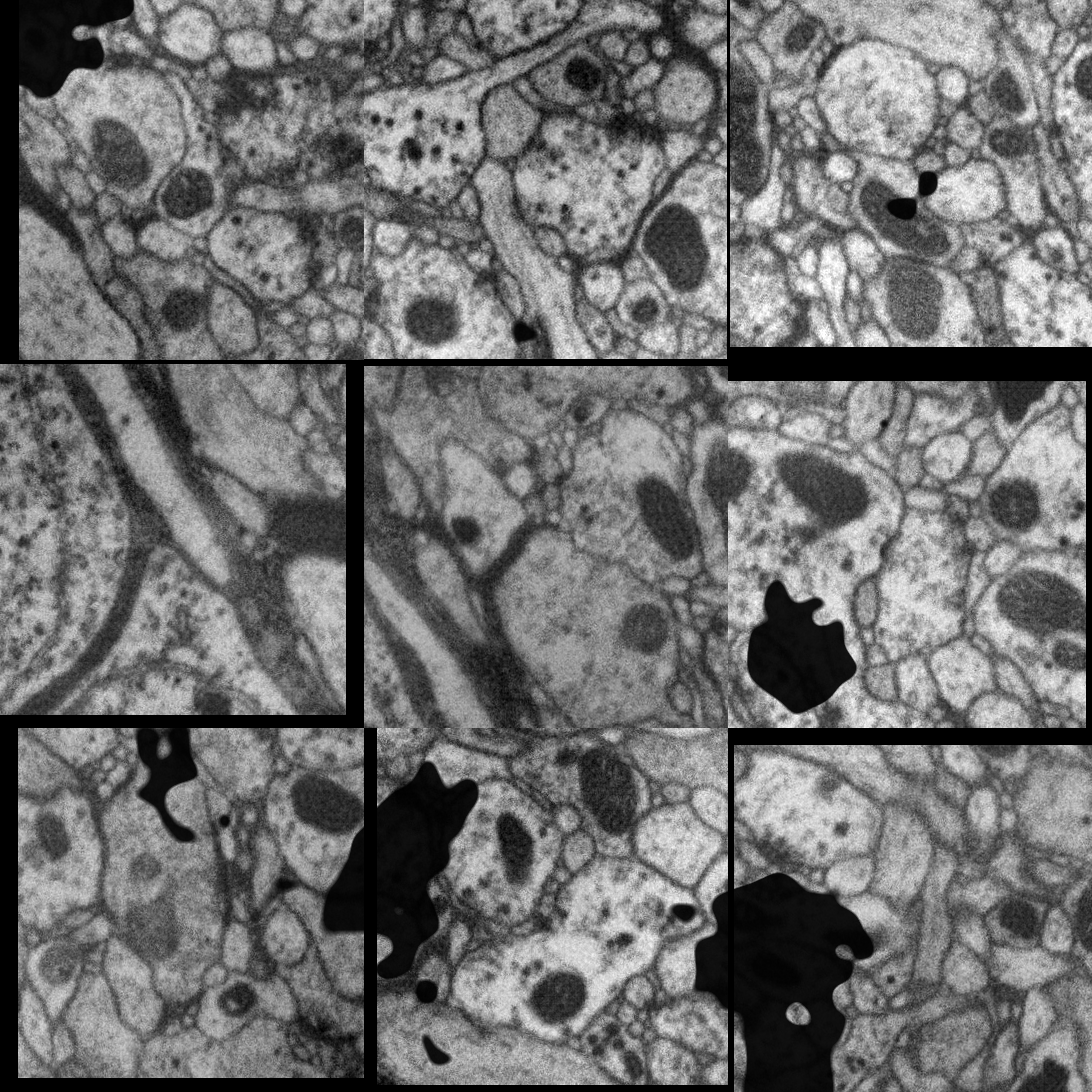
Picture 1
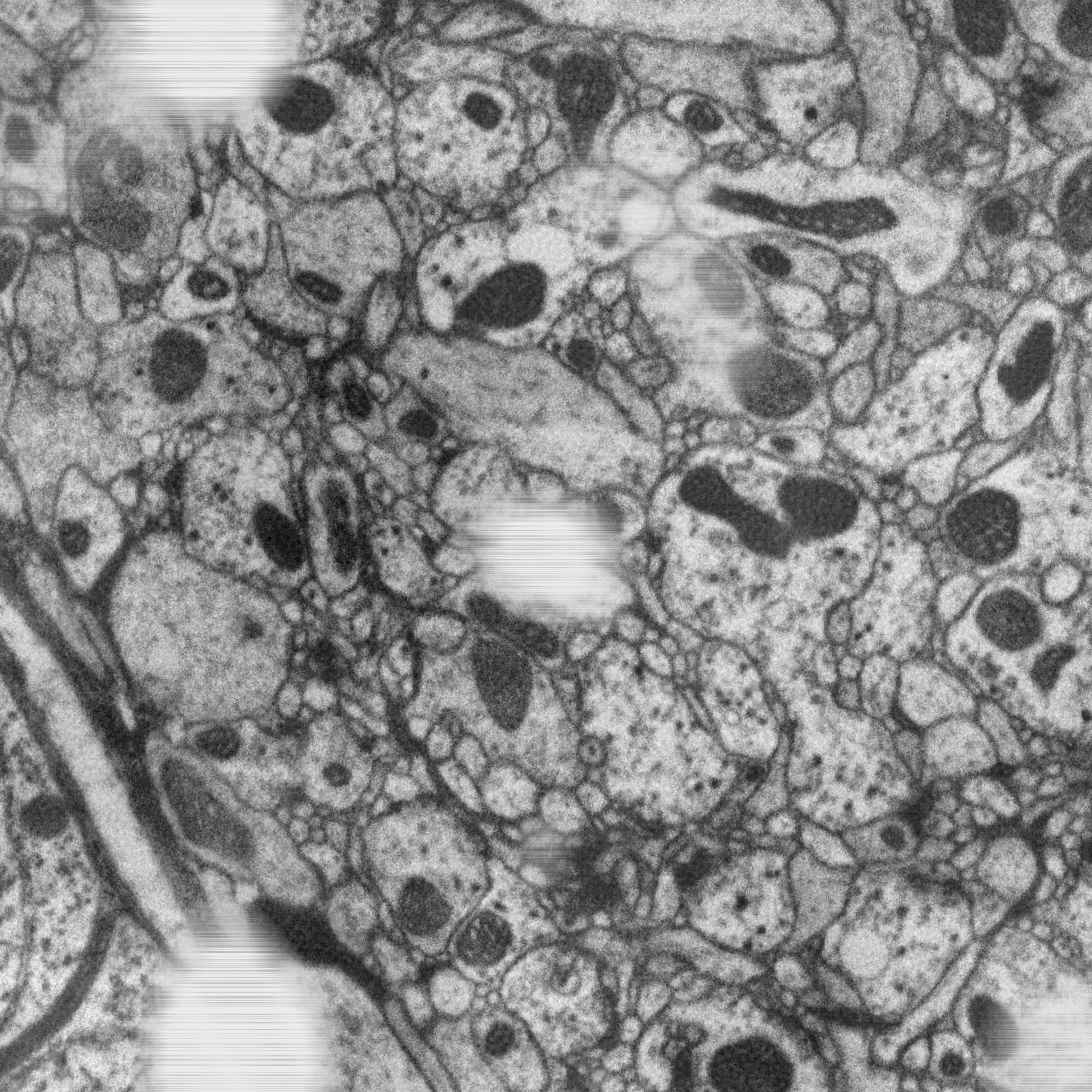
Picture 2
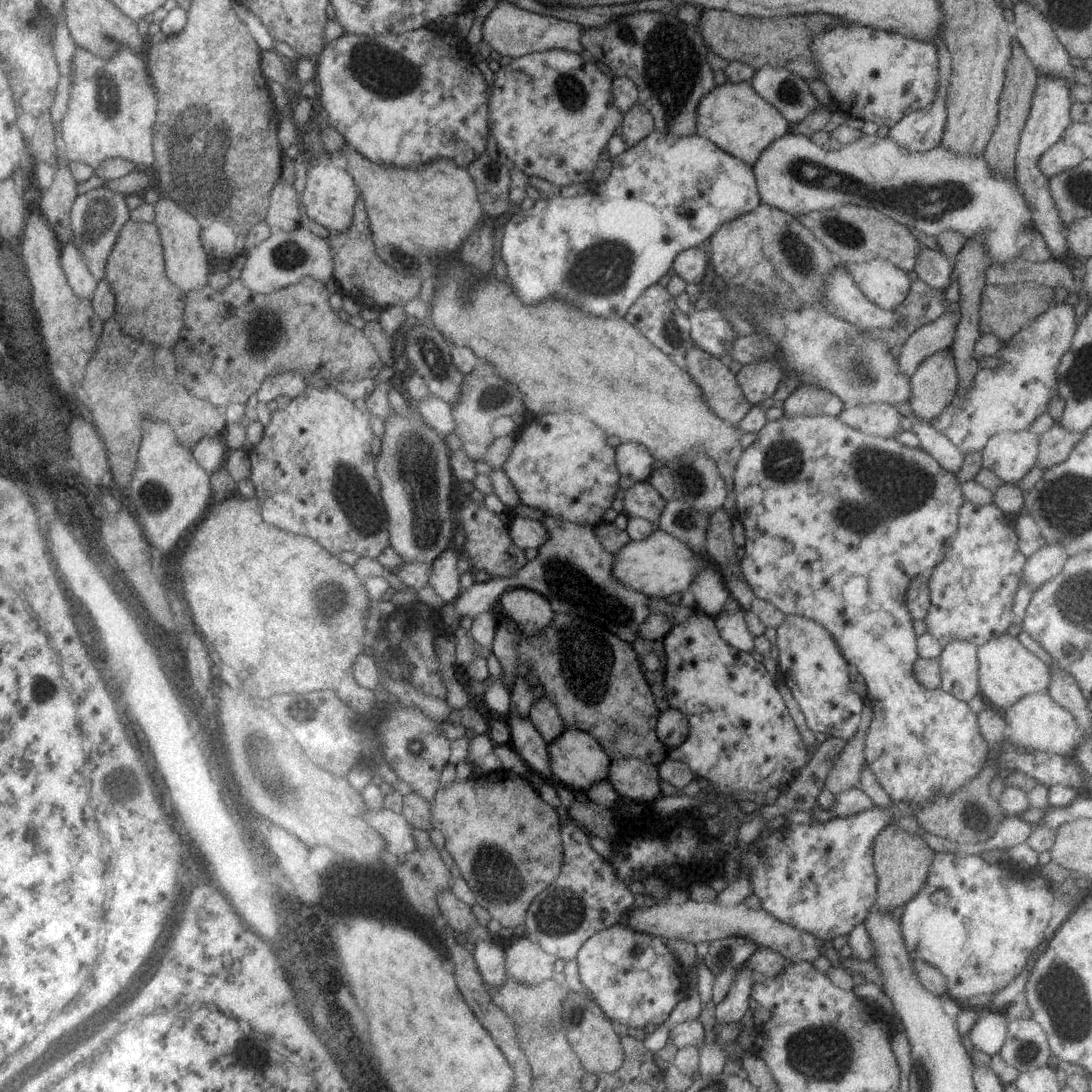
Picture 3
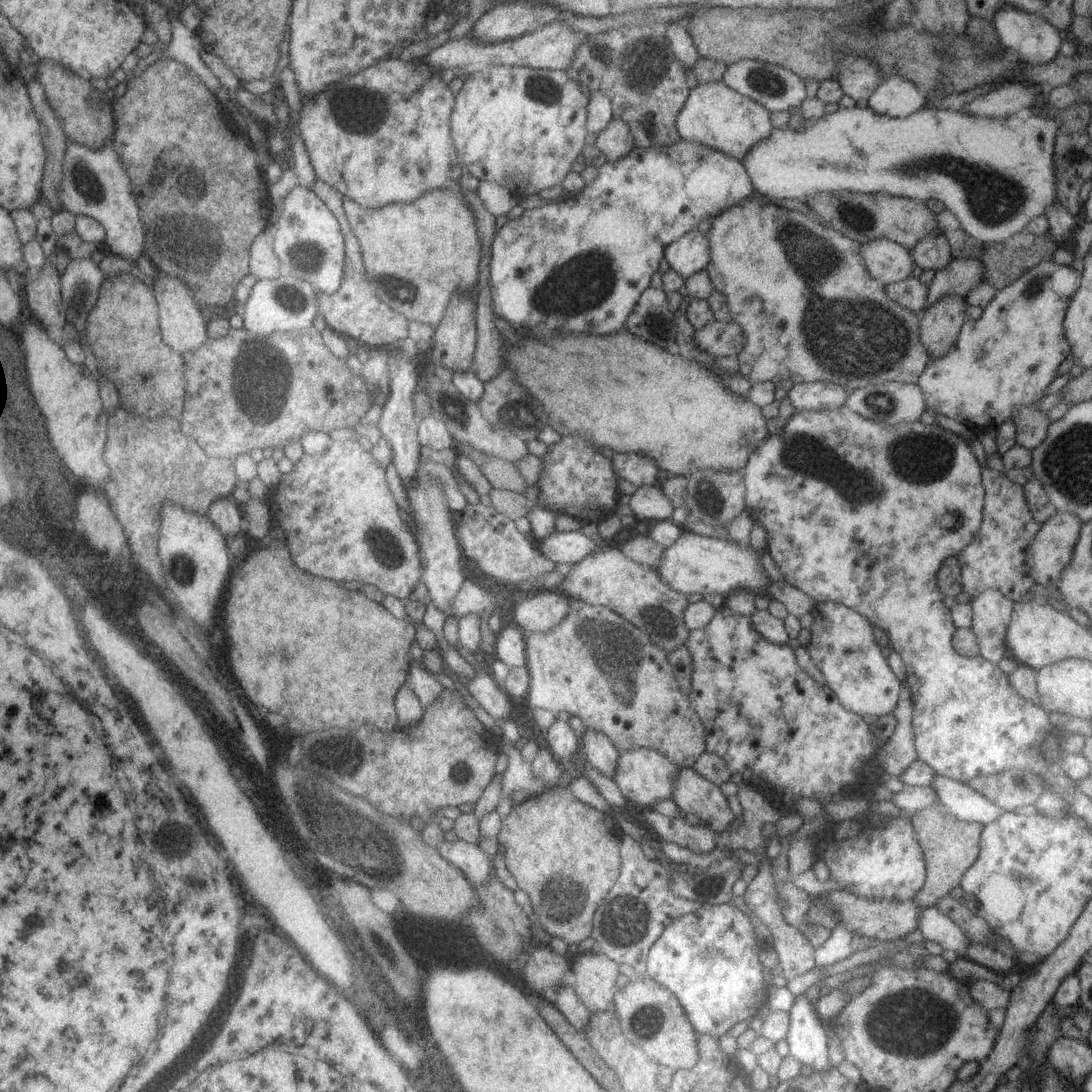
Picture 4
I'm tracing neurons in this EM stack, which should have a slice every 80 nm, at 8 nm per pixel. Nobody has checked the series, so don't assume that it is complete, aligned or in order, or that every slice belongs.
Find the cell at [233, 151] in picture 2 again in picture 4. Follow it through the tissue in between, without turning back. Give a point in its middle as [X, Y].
[354, 311]

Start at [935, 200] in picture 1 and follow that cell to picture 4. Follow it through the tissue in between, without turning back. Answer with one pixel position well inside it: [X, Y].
[696, 564]

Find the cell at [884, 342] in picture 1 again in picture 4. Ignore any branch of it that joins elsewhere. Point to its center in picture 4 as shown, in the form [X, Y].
[601, 752]

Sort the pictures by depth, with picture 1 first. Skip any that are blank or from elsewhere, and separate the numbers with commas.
1, 3, 2, 4

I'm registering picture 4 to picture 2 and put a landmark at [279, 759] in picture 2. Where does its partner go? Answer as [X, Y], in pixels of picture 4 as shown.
[405, 760]

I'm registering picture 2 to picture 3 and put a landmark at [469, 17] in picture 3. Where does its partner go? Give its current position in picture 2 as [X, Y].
[381, 43]

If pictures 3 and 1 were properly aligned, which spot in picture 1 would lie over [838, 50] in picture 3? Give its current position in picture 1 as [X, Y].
[767, 795]

